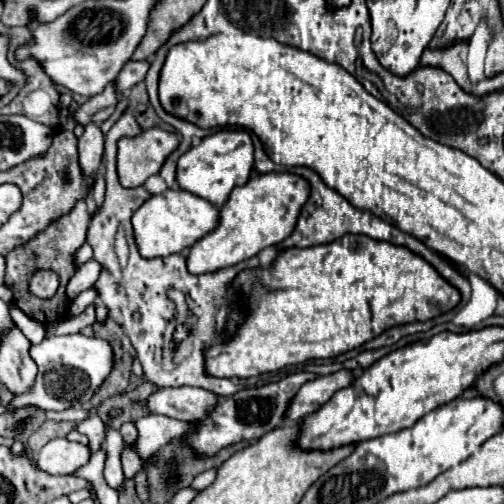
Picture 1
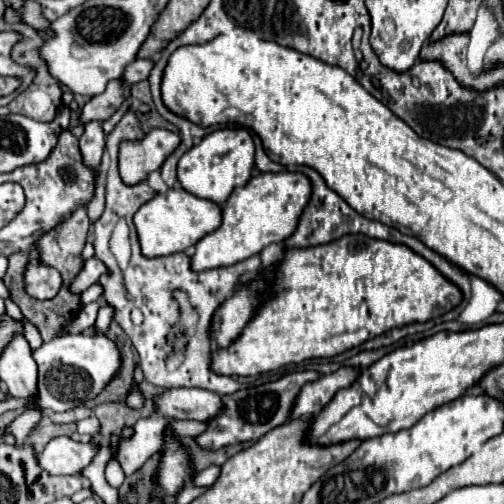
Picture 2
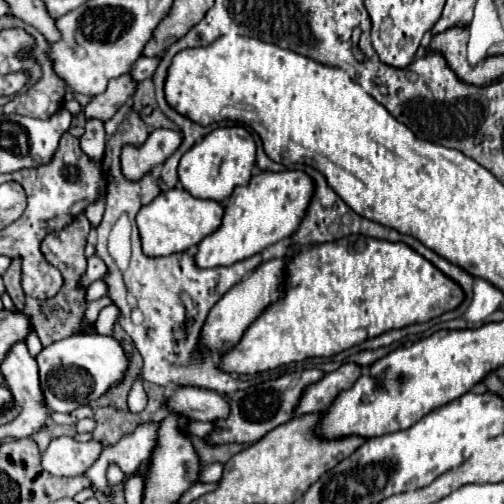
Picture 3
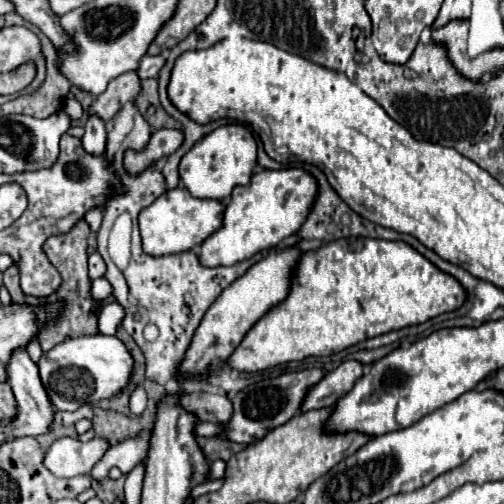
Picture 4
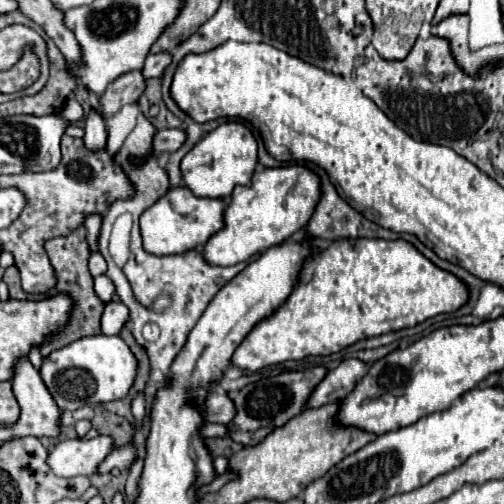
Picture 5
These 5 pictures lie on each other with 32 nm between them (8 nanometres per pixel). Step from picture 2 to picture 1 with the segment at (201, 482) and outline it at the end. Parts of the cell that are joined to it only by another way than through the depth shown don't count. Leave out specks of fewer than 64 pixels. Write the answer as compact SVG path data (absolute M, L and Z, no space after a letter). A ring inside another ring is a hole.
M216 468L204 470L202 474L198 474L198 476L194 478L192 488L196 488L196 490L204 490L204 488L208 488L208 486L210 486L214 480L216 480Z

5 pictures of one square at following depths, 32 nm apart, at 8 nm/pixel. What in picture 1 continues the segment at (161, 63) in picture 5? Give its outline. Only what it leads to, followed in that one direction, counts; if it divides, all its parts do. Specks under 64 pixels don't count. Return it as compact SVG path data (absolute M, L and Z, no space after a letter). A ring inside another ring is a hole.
M132 60L132 62L128 62L128 64L122 68L122 72L118 74L118 78L116 78L116 88L118 88L120 92L130 90L134 84L138 84L138 82L142 82L142 80L146 78L148 68L150 68L150 64L148 64L146 60L142 60L142 62Z

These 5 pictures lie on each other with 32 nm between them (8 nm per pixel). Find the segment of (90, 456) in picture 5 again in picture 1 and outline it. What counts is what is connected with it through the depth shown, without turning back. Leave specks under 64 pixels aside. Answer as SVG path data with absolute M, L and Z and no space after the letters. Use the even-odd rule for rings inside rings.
M54 438L36 456L36 466L48 474L74 474L90 456L90 446L70 442L68 438Z

